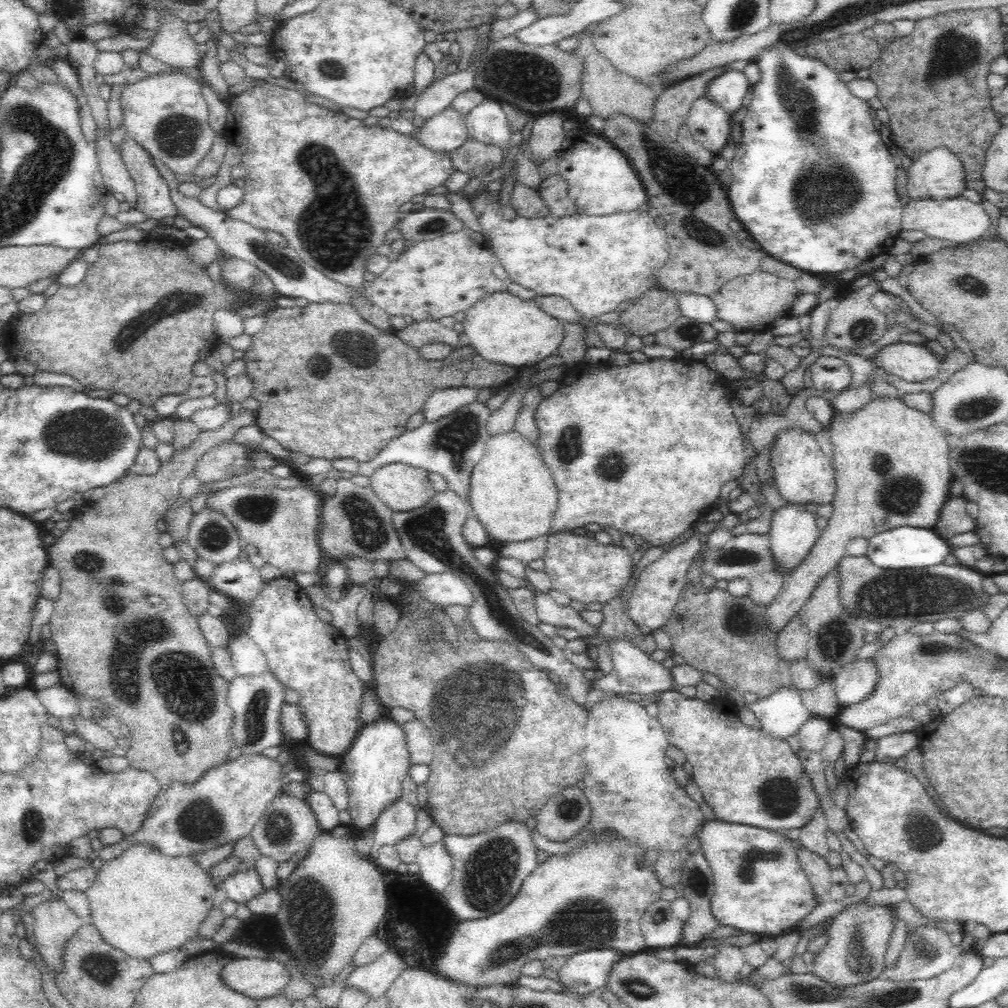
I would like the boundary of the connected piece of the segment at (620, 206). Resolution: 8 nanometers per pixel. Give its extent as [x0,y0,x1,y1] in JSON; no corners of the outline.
[557,132,648,216]

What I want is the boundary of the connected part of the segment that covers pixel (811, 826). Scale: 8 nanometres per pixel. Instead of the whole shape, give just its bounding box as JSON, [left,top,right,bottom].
[794,806,830,860]

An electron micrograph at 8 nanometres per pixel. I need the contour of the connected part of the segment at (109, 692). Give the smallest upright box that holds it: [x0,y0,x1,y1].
[47,407,256,788]

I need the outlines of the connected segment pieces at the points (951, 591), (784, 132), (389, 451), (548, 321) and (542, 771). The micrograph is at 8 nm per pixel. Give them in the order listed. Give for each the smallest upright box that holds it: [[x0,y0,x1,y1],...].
[[838,555,990,631],[726,47,903,275],[355,401,491,503],[462,291,564,370],[372,618,588,836]]

